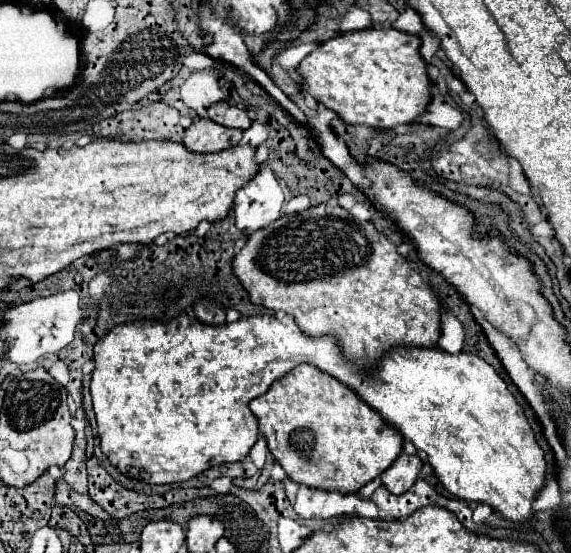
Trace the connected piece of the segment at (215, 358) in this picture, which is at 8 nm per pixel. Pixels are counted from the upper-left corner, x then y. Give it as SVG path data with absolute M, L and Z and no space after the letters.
M186 313L170 319L170 321L152 321L152 319L136 319L132 323L122 323L122 325L116 325L106 337L102 337L96 345L94 345L94 363L96 363L96 369L92 373L92 385L90 385L90 391L92 391L92 399L94 399L94 413L96 413L96 421L98 421L98 433L100 433L100 447L104 451L104 455L110 459L110 463L114 467L118 467L118 471L122 471L124 475L128 477L134 477L134 479L142 479L150 485L170 485L170 483L182 483L182 481L188 481L192 479L194 475L214 467L214 465L220 465L220 463L236 463L236 461L242 461L252 445L256 443L258 439L258 419L256 415L250 411L248 403L252 399L256 399L258 395L266 393L270 389L270 385L278 379L282 379L282 375L286 375L290 369L298 367L300 363L310 363L314 367L318 367L320 371L332 375L334 379L346 383L350 389L354 389L358 393L358 397L368 403L380 417L386 425L394 427L400 431L400 435L414 443L414 447L418 451L424 451L428 455L428 461L434 469L434 475L438 477L438 481L444 485L446 491L450 491L452 495L460 497L460 499L466 499L466 501L476 501L476 503L486 503L490 505L492 509L500 511L506 519L510 521L526 521L532 517L532 503L538 495L538 491L542 489L544 485L544 473L546 473L546 461L544 461L544 453L542 449L538 447L536 439L534 439L534 433L528 425L528 419L522 411L522 407L518 405L518 401L514 399L514 395L508 391L504 379L494 371L492 365L488 365L484 359L480 359L478 355L474 353L446 353L438 347L434 349L428 349L428 347L394 347L390 351L386 351L380 361L376 363L376 367L372 369L366 369L358 363L350 363L344 355L342 355L342 347L338 343L336 337L306 337L300 327L294 323L294 317L292 315L286 315L282 319L274 317L274 315L252 315L252 317L242 317L234 323L224 323L224 325L206 325L198 319L192 319L188 317Z

